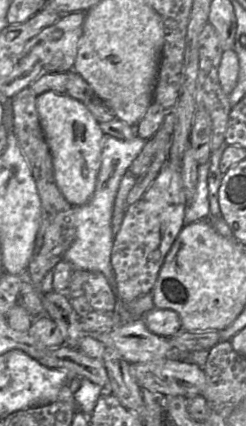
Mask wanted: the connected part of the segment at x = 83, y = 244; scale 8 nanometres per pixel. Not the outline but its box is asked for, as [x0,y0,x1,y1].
[63,134,147,291]

